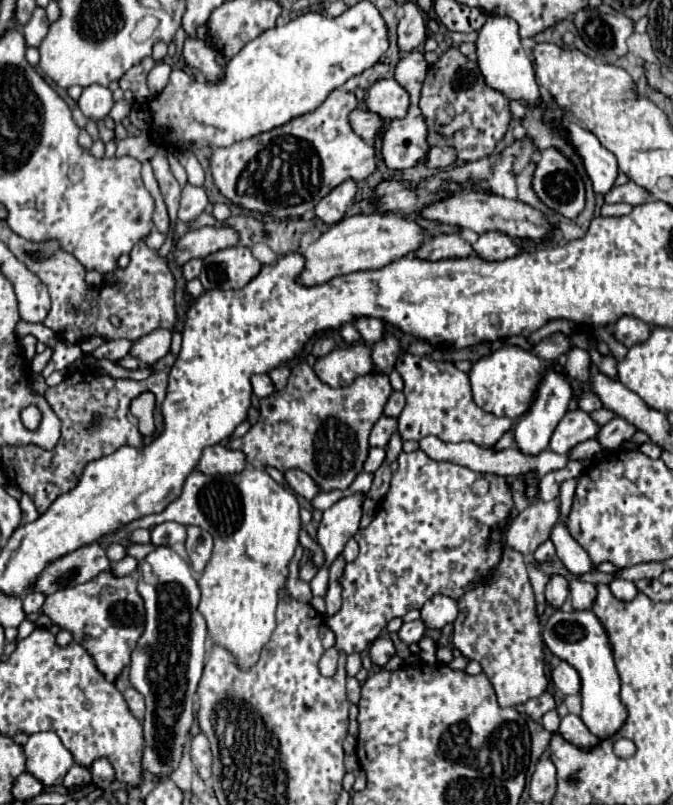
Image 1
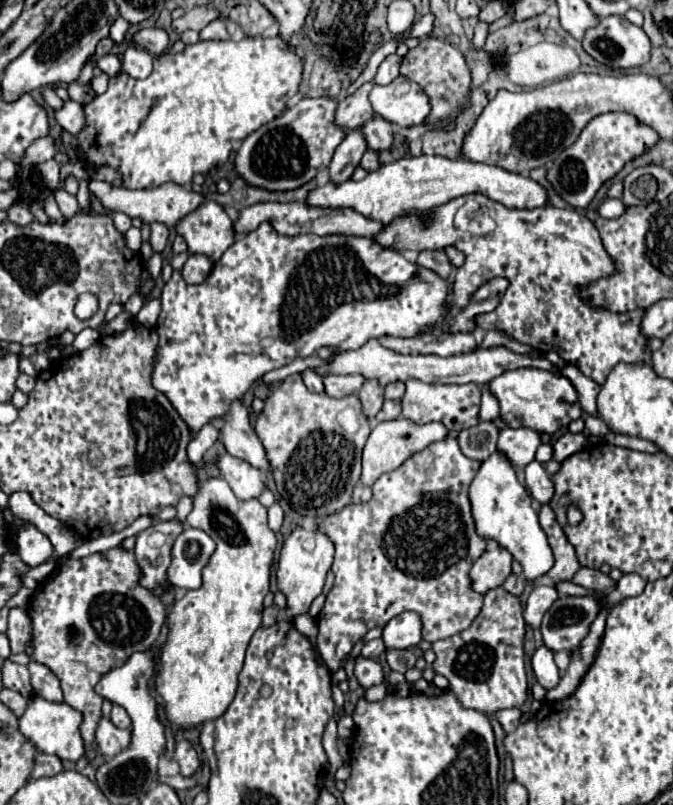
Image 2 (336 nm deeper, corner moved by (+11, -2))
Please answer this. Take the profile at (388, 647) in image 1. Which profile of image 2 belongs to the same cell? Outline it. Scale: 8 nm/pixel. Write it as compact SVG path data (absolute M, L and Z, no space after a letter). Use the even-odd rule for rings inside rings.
M358 657L358 659L356 659L354 675L356 675L358 683L360 683L364 689L368 689L368 687L384 681L382 665L380 665L376 659L368 659L368 657Z

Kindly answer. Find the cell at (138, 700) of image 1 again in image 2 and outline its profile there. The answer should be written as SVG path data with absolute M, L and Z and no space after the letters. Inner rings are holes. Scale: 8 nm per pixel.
M114 705L114 707L112 707L112 723L114 723L116 727L120 727L120 729L128 729L128 727L132 725L126 709L120 707L120 705Z

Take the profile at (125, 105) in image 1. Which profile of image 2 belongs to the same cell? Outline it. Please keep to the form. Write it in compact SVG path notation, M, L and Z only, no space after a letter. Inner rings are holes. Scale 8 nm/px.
M66 101L64 109L56 111L56 121L70 133L70 135L78 135L84 127L86 127L86 115L84 115L84 107L76 101Z

